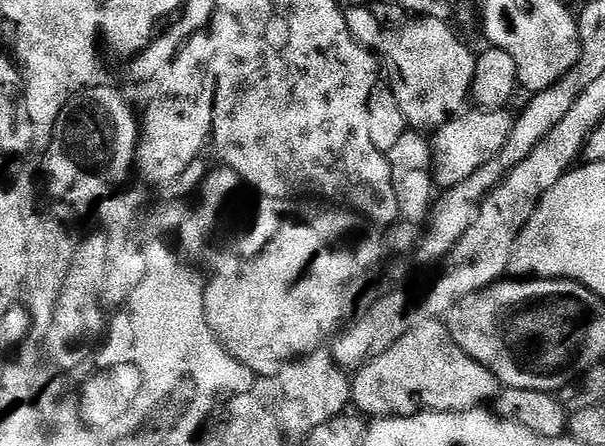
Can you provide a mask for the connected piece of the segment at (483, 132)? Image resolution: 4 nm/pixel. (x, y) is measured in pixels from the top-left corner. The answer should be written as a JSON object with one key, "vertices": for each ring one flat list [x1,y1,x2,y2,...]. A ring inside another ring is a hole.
{"vertices":[[505,108,466,110,454,120,448,120,442,128,436,129,431,136,436,187,444,190,459,186,459,182,467,182,467,178,471,178,475,170,497,157,511,138,514,119,514,113,509,113]]}

